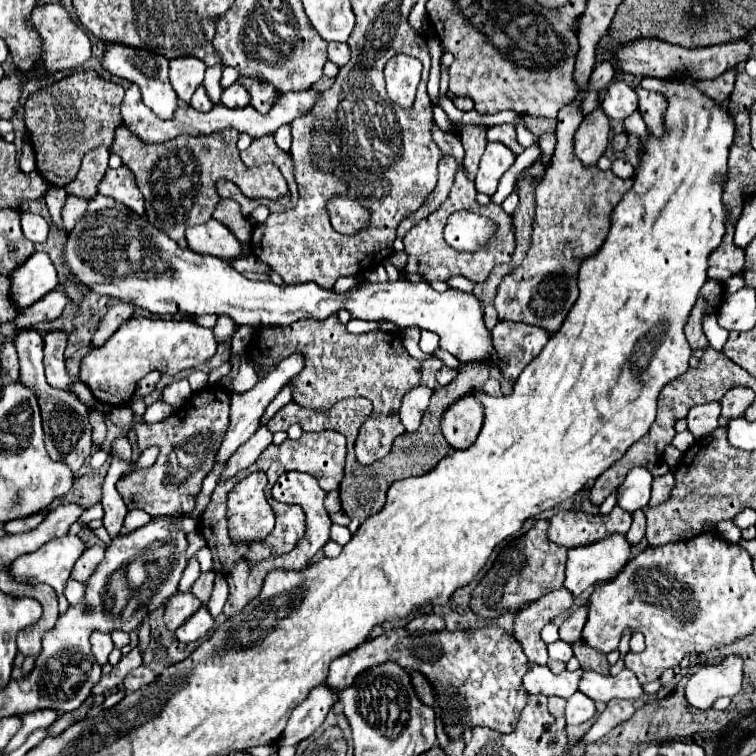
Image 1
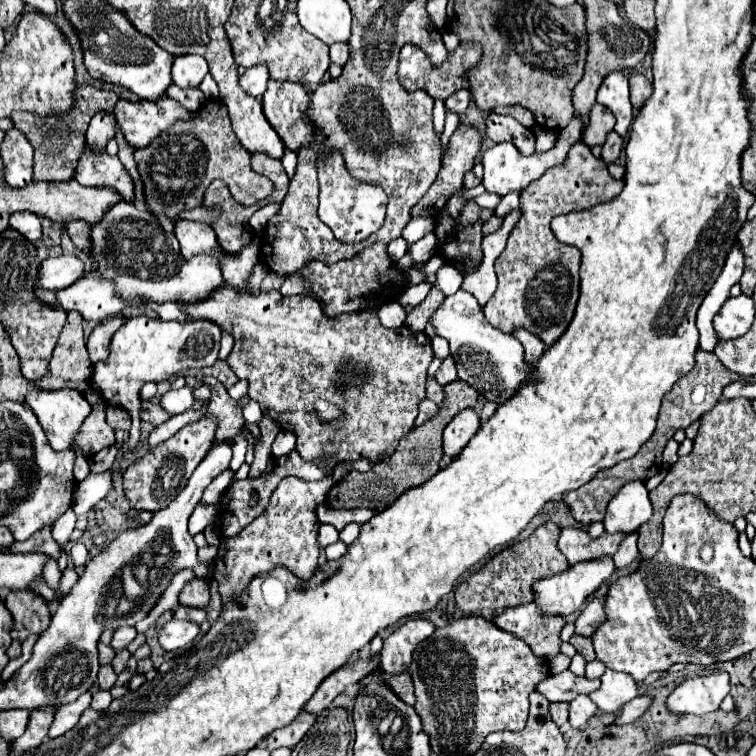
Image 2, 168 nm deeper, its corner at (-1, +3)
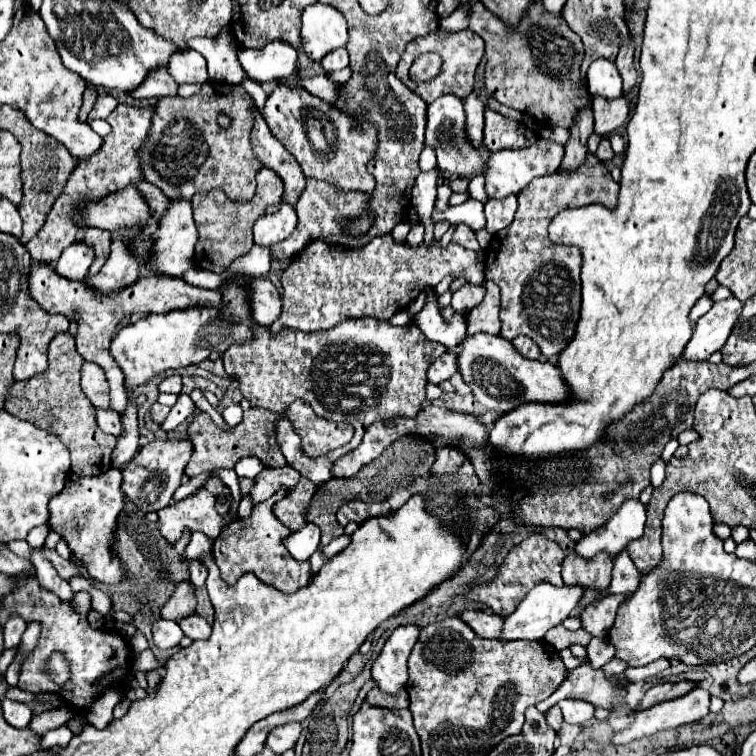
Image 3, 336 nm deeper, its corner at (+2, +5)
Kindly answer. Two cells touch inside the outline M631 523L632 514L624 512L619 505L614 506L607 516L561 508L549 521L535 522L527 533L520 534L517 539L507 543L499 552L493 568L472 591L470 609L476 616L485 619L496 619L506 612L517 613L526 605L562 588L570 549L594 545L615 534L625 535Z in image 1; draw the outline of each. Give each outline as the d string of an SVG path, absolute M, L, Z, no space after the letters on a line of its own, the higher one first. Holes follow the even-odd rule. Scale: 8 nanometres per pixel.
M619 505L614 506L607 516L561 508L548 522L549 540L569 551L579 549L580 546L594 545L615 534L627 534L632 514L624 512Z
M539 520L525 534L508 542L499 552L493 568L474 588L470 595L469 607L476 616L496 619L506 612L517 613L526 605L546 597L546 594L562 588L568 550L562 549L548 538L548 520Z

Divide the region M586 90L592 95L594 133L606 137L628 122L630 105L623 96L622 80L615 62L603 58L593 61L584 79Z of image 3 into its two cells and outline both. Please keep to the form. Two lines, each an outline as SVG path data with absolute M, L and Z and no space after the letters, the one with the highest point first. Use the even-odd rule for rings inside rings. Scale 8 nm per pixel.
M603 58L593 61L584 79L586 90L592 96L618 99L622 97L622 80L615 62Z
M592 96L592 104L589 106L594 115L594 133L606 137L628 122L630 105L624 97L607 99L601 96Z

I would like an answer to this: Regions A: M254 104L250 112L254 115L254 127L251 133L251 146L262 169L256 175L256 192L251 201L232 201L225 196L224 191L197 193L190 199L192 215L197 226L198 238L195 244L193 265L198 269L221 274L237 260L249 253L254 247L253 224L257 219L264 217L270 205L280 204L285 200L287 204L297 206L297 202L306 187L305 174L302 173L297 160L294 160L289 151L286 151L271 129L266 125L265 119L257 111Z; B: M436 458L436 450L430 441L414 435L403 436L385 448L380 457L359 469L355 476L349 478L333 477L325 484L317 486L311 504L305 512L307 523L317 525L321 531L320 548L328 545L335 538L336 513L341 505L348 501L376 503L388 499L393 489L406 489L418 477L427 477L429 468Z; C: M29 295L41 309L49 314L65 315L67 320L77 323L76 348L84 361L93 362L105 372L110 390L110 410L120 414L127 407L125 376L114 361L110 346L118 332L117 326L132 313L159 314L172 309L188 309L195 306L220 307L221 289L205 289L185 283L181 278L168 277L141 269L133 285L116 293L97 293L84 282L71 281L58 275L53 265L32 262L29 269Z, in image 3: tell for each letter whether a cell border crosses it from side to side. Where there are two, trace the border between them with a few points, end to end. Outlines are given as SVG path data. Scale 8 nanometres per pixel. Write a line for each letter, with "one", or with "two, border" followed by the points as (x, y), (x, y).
A: two, border (262, 166), (270, 168), (280, 178), (283, 188), (282, 199)
B: one
C: one

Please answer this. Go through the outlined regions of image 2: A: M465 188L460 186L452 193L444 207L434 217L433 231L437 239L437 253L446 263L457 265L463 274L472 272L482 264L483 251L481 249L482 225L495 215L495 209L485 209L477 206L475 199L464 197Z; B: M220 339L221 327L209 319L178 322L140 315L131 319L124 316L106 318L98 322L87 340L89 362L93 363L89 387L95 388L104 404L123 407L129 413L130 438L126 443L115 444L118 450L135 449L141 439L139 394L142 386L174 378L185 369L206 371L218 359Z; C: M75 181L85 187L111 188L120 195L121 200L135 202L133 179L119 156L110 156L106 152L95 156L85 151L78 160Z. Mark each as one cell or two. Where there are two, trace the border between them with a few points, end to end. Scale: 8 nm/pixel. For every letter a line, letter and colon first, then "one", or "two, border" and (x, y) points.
A: one
B: two, border (127, 319), (113, 333), (108, 346), (107, 356), (93, 364)
C: one

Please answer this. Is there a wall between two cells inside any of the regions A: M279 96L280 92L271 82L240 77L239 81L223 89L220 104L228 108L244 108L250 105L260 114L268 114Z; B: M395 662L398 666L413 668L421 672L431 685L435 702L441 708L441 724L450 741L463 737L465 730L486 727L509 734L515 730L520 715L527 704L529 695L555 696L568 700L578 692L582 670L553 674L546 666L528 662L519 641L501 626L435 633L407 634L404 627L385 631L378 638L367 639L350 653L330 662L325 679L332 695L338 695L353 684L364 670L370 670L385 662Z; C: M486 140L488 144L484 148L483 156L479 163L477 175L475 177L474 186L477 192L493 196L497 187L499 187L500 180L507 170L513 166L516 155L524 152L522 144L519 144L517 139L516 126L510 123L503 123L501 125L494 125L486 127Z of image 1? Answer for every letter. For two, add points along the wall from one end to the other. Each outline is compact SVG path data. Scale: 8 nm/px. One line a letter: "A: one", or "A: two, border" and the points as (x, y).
A: two, border (239, 81), (249, 91), (250, 104)
B: two, border (530, 663), (529, 669), (522, 676), (521, 680), (524, 689), (529, 694)
C: two, border (488, 142), (500, 141), (516, 154)

